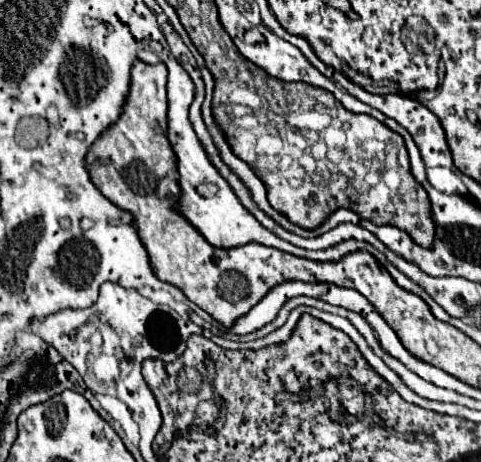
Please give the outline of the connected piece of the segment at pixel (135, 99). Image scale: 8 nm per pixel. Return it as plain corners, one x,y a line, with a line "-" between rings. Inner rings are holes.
136,61
132,67
132,89
120,119
104,131
98,141
92,145
88,153
88,171
94,185
120,209
126,209
134,215
138,233
142,243
152,257
152,267
162,281
176,285
190,301
194,301
200,309
220,321
224,327
232,327
238,317
246,315
272,287
286,281
304,281
304,283
336,283
336,263
318,263
310,259
302,259
290,253
284,253
274,247
248,243
234,249
220,249
210,245
200,231
180,213
178,197
180,197
180,173
178,173
178,157
168,141
168,69
164,63
148,65
144,61

